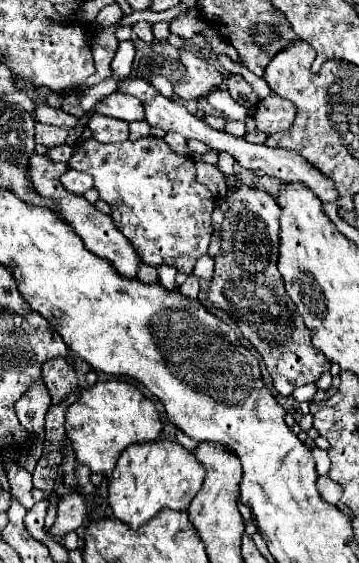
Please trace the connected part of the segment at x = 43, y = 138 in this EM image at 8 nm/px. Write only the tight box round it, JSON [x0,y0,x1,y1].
[36,122,68,148]

